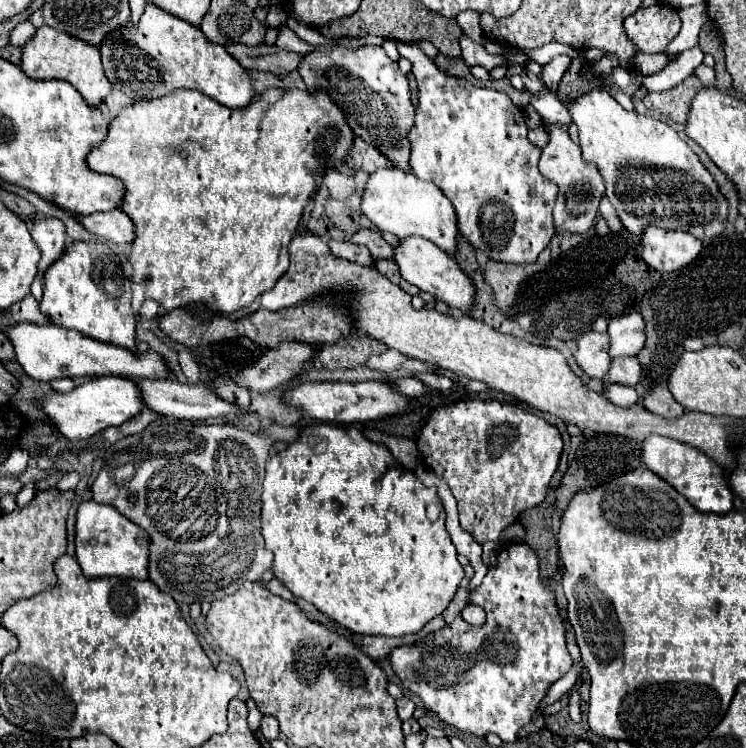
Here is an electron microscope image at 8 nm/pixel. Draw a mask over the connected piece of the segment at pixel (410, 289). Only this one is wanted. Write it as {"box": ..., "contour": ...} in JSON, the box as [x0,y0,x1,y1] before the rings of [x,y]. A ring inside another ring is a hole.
{"box":[376,260,420,294],"contour":[[[378,260],[376,270],[380,270],[386,278],[390,278],[390,282],[398,284],[398,286],[400,286],[402,290],[406,290],[408,294],[418,294],[418,292],[420,292],[416,286],[408,284],[408,282],[398,274],[398,266],[396,266],[396,262],[394,262],[394,260]]]}

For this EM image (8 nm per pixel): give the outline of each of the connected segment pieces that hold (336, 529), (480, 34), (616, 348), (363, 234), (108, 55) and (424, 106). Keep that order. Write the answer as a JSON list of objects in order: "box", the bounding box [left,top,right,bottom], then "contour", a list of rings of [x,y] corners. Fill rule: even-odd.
[{"box":[262,424,464,636],"contour":[[[314,424],[304,428],[300,440],[294,444],[288,444],[284,452],[274,454],[266,462],[266,476],[264,476],[264,492],[262,492],[262,536],[266,542],[266,548],[274,554],[272,562],[272,572],[284,584],[296,598],[302,598],[316,606],[322,614],[328,618],[334,618],[340,626],[348,628],[354,634],[374,634],[374,636],[406,636],[406,634],[416,634],[424,624],[428,624],[432,618],[440,616],[450,600],[458,592],[458,584],[464,578],[464,570],[460,562],[456,560],[456,548],[450,542],[450,536],[446,532],[446,514],[442,508],[441,500],[434,488],[424,488],[412,470],[406,470],[400,466],[384,448],[382,444],[374,444],[362,436],[360,430],[356,428],[340,428],[340,426],[330,426],[330,424]],[[428,509],[441,509],[436,520],[428,516]]]},{"box":[456,10,486,44],"contour":[[[466,10],[466,12],[458,14],[456,22],[458,22],[458,26],[462,28],[462,32],[464,32],[470,40],[480,42],[480,44],[486,42],[484,30],[482,30],[482,26],[480,26],[480,14],[474,14],[472,10]]]},{"box":[608,312,644,358],"contour":[[[636,312],[612,318],[608,324],[610,358],[636,356],[644,346],[644,318]]]},{"box":[350,228,394,258],"contour":[[[376,228],[358,230],[350,240],[354,244],[366,246],[374,254],[374,258],[392,258],[394,256],[394,248],[380,236],[380,232]]]},{"box":[100,6,256,110],"contour":[[[146,6],[140,22],[128,24],[118,34],[106,38],[100,46],[102,64],[114,90],[130,90],[130,100],[162,98],[178,88],[198,90],[222,106],[232,110],[246,108],[256,96],[248,72],[226,52],[224,46],[214,46],[206,40],[200,28],[166,14],[164,10]]]},{"box":[396,42,558,264],"contour":[[[396,42],[402,58],[412,62],[412,74],[418,82],[420,104],[416,108],[416,124],[410,130],[412,154],[410,164],[420,180],[434,182],[446,198],[452,202],[458,218],[458,232],[476,248],[482,250],[490,260],[512,262],[512,264],[532,264],[538,254],[550,244],[556,234],[552,208],[558,196],[558,186],[544,178],[538,170],[540,148],[532,146],[526,138],[528,128],[523,110],[516,108],[512,100],[492,88],[474,86],[462,78],[446,76],[436,68],[436,64],[424,56],[416,44]]]}]

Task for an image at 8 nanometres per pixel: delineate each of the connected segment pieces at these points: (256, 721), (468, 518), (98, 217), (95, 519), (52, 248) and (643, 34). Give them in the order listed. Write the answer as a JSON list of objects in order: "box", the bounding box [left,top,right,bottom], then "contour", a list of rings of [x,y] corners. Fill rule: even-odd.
[{"box":[246,697,263,732],"contour":[[[251,697],[247,699],[246,704],[248,707],[248,726],[253,732],[257,732],[260,730],[260,722],[263,715],[258,710],[255,701]]]},{"box":[416,400,562,544],"contour":[[[462,400],[448,408],[434,410],[426,426],[420,430],[416,444],[434,474],[450,486],[458,502],[460,528],[466,530],[478,544],[498,540],[502,530],[516,522],[520,512],[538,506],[544,500],[548,482],[554,476],[562,454],[562,436],[556,426],[528,410],[496,400]]]},{"box":[76,208,134,246],"contour":[[[118,208],[108,210],[108,212],[96,212],[90,216],[80,214],[80,216],[76,216],[76,220],[90,234],[96,234],[118,246],[128,246],[132,242],[134,224],[130,224],[130,218],[126,218],[126,214],[122,214]]]},{"box":[76,500,146,580],"contour":[[[84,500],[76,512],[76,560],[86,578],[122,576],[146,580],[146,532],[116,508]]]},{"box":[30,218,66,278],"contour":[[[42,218],[42,220],[32,222],[30,234],[42,250],[42,258],[38,262],[38,276],[42,278],[46,274],[46,270],[64,254],[66,230],[64,230],[64,224],[60,220]]]},{"box":[624,4,682,54],"contour":[[[656,4],[652,8],[640,8],[636,14],[624,20],[628,40],[640,50],[650,54],[666,52],[666,46],[680,32],[682,20],[678,10],[668,4]]]}]

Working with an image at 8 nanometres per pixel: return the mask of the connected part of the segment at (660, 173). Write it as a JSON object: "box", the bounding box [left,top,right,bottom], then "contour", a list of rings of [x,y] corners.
{"box":[540,56,728,240],"contour":[[[554,56],[542,66],[540,80],[570,112],[572,122],[580,132],[582,156],[588,162],[598,162],[606,182],[606,196],[618,212],[624,228],[632,234],[642,234],[644,226],[660,226],[694,234],[700,240],[722,234],[728,216],[728,202],[718,192],[712,174],[704,168],[692,148],[678,132],[638,112],[624,110],[606,90],[596,88],[574,100],[560,98],[558,84],[570,68],[570,56]]]}

